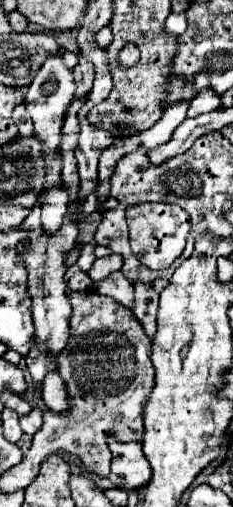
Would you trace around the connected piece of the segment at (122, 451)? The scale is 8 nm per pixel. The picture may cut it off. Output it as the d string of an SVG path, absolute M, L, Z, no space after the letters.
M115 438L107 440L113 452L113 464L109 480L121 490L143 490L149 482L149 462L141 450L141 442L117 442Z

